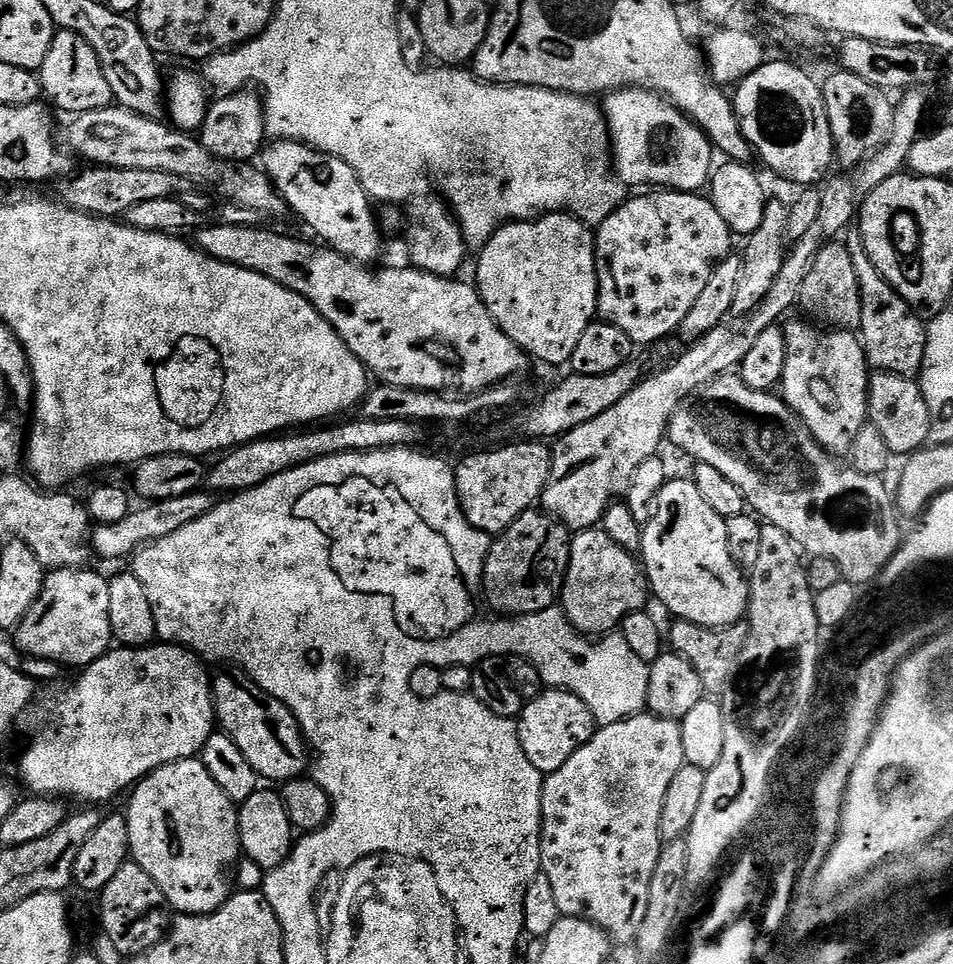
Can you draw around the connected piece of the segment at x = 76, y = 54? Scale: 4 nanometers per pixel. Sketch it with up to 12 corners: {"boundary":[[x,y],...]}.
{"boundary":[[57,31],[38,69],[43,95],[67,114],[113,103],[98,54]]}

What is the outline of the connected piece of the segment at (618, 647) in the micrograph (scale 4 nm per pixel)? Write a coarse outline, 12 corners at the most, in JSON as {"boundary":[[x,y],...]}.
{"boundary":[[560,606],[450,641],[441,669],[521,656],[597,725],[645,711],[650,665],[623,636],[589,638]]}

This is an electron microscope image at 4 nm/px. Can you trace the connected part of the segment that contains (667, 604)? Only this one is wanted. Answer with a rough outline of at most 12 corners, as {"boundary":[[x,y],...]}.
{"boundary":[[670,478],[642,525],[651,595],[676,620],[745,619],[726,520]]}

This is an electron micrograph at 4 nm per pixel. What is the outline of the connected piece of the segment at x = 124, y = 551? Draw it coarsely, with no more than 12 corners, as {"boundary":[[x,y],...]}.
{"boundary":[[217,493],[145,503],[122,522],[96,524],[93,553],[127,561],[210,514]]}

